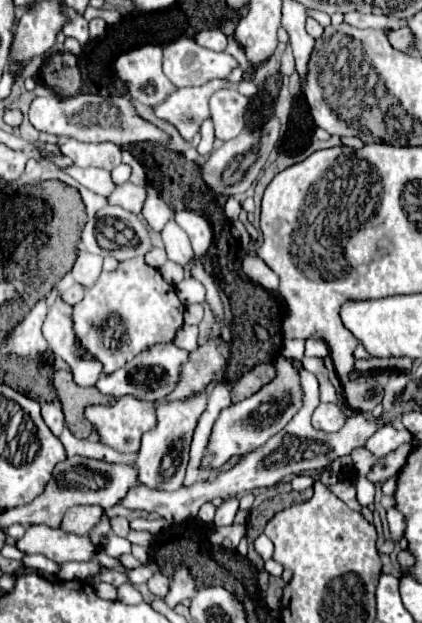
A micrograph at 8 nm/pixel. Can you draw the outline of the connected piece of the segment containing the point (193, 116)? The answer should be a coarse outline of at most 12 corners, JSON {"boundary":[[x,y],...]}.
{"boundary":[[230,84],[178,88],[154,114],[190,142],[210,118],[210,96]]}

